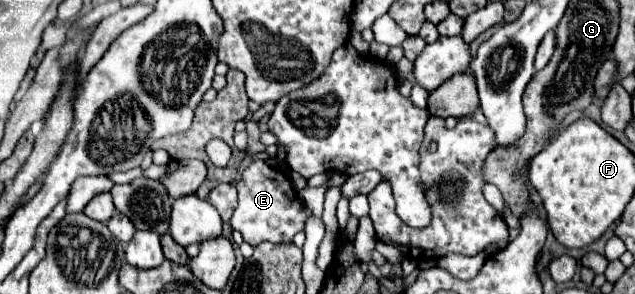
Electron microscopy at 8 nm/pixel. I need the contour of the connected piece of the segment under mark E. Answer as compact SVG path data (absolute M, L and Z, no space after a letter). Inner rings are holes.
M254 161L244 169L242 179L238 181L238 207L230 225L234 231L240 231L244 241L252 247L258 247L264 241L290 243L292 237L304 229L304 223L310 215L312 211L294 193L288 177L284 177L282 171L270 167L264 161Z

